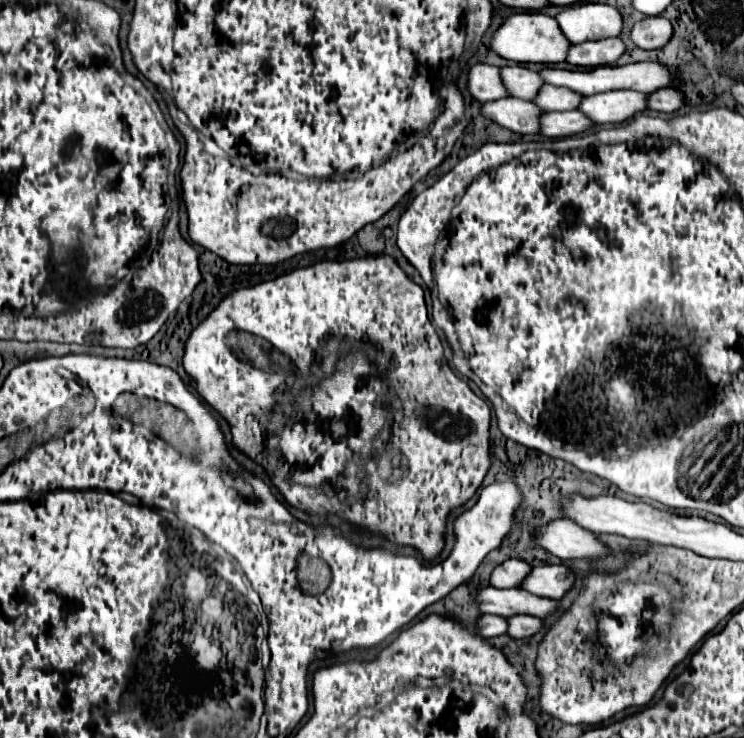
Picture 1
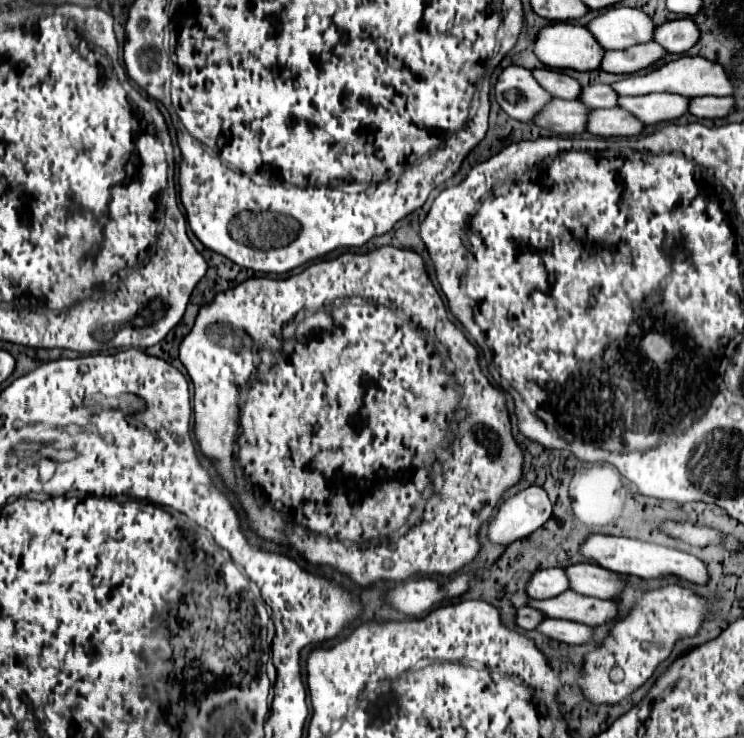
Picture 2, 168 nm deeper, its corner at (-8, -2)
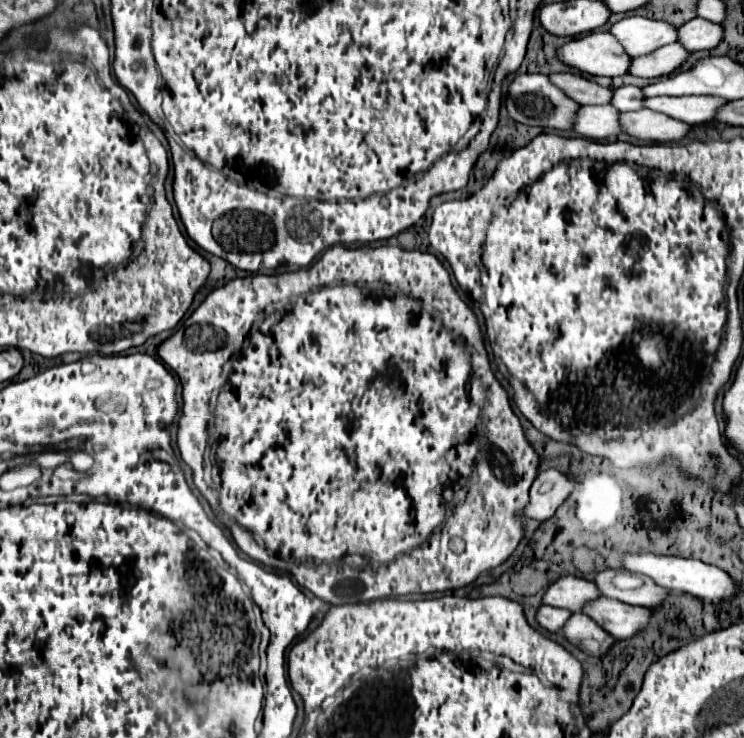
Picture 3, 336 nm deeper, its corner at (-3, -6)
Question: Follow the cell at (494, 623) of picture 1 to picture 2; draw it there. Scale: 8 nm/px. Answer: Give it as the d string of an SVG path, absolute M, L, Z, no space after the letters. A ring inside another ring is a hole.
M525 606L523 610L517 612L517 624L519 624L521 628L525 628L525 630L535 630L545 618L547 618L547 616L545 616L541 610L531 608L531 606Z

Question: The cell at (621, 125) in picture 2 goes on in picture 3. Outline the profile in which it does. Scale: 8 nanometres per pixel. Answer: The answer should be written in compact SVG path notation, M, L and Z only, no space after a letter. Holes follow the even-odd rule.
M652 110L622 112L618 124L622 134L638 140L652 140L652 142L674 142L684 138L690 130L688 124Z

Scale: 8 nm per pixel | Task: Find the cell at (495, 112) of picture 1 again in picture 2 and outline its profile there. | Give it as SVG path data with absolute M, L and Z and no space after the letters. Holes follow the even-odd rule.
M555 98L549 106L533 120L537 126L547 128L559 136L573 136L583 134L587 130L587 118L591 108L585 106L581 100L561 100Z

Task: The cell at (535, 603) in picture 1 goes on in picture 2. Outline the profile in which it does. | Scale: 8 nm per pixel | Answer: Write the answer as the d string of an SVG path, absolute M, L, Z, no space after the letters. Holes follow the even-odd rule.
M567 590L551 600L531 600L529 606L541 610L549 618L565 618L583 622L587 626L603 626L617 620L619 604L615 600L601 600L593 596L583 596L575 590Z

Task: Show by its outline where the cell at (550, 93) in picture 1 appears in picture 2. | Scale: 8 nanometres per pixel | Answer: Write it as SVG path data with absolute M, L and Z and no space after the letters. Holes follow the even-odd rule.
M593 84L593 86L585 86L581 92L581 102L585 102L589 108L597 110L597 108L615 108L617 106L617 92L613 90L613 86L607 84Z

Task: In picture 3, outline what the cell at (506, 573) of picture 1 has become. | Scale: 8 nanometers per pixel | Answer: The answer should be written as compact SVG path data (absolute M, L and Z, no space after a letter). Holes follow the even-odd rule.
M560 576L544 592L542 604L578 612L584 606L584 602L594 600L598 596L600 592L596 590L594 582L588 582L586 578L580 578L580 576Z

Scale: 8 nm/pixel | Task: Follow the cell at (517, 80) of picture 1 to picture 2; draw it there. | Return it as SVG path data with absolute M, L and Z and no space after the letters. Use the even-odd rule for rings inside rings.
M541 68L541 70L533 70L537 82L541 86L545 86L545 90L549 90L555 98L565 98L565 100L577 100L581 94L581 84L557 70L551 68Z

